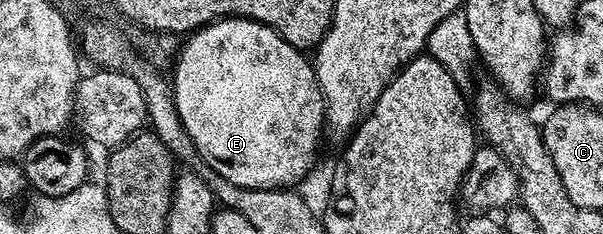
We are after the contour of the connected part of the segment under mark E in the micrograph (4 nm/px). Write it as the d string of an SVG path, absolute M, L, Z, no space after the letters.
M232 17L228 19L219 19L215 23L209 23L206 27L200 27L198 31L192 32L192 34L190 34L188 38L184 40L184 42L185 41L186 43L183 43L183 46L180 48L179 54L175 59L177 68L174 69L173 75L171 74L171 84L175 105L178 107L179 117L181 118L183 125L186 127L186 131L189 134L191 141L194 142L195 149L197 149L198 153L201 155L202 161L206 162L207 165L215 171L215 173L219 173L219 177L225 177L229 181L234 182L235 185L246 187L249 190L275 190L277 188L292 188L294 185L297 185L293 183L299 182L300 179L312 169L313 162L315 162L317 159L317 150L319 150L321 147L321 139L323 143L323 136L327 131L325 126L325 103L323 101L323 93L319 89L319 81L317 80L317 72L314 64L310 62L310 60L308 63L308 61L301 56L304 54L302 54L298 48L292 47L292 45L290 45L290 43L288 43L282 35L276 35L271 28L264 27L262 23L256 23L254 19L235 19Z

